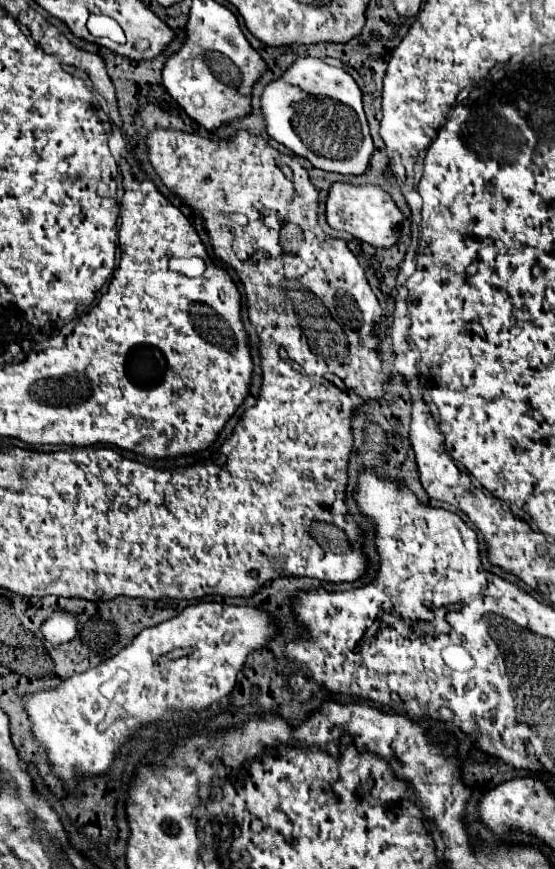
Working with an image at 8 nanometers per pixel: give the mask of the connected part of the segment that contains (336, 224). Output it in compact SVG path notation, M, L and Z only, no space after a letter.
M334 183L326 201L326 221L332 229L346 231L374 247L392 247L398 239L396 227L402 221L402 211L396 207L390 193L380 185Z

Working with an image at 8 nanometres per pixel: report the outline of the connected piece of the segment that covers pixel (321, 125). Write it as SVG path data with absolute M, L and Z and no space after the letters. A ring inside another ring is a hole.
M300 57L282 77L264 87L260 107L266 133L292 153L306 157L314 167L342 175L366 171L374 145L362 109L362 93L344 69L332 67L320 57Z

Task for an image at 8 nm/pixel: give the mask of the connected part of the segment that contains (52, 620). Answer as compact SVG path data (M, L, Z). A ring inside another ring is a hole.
M52 611L46 621L40 625L40 633L52 645L62 645L72 641L78 635L80 621L68 611Z

